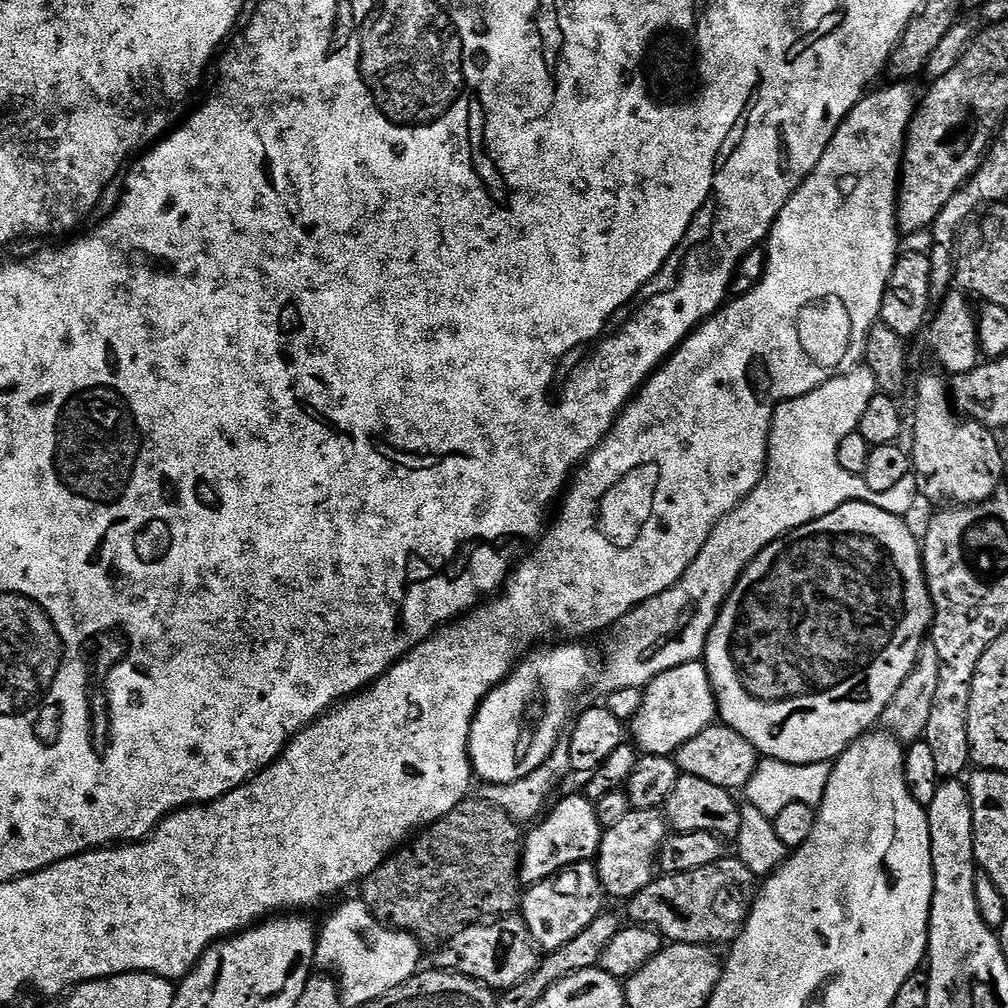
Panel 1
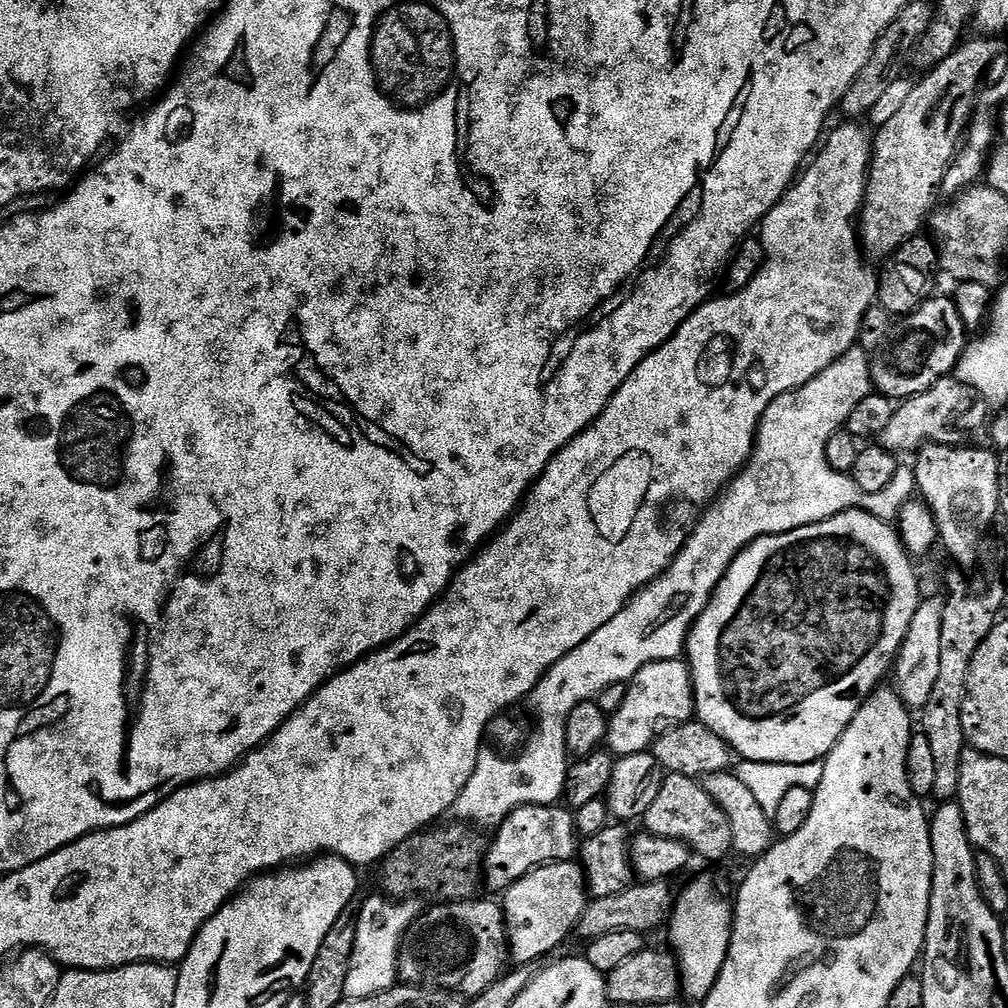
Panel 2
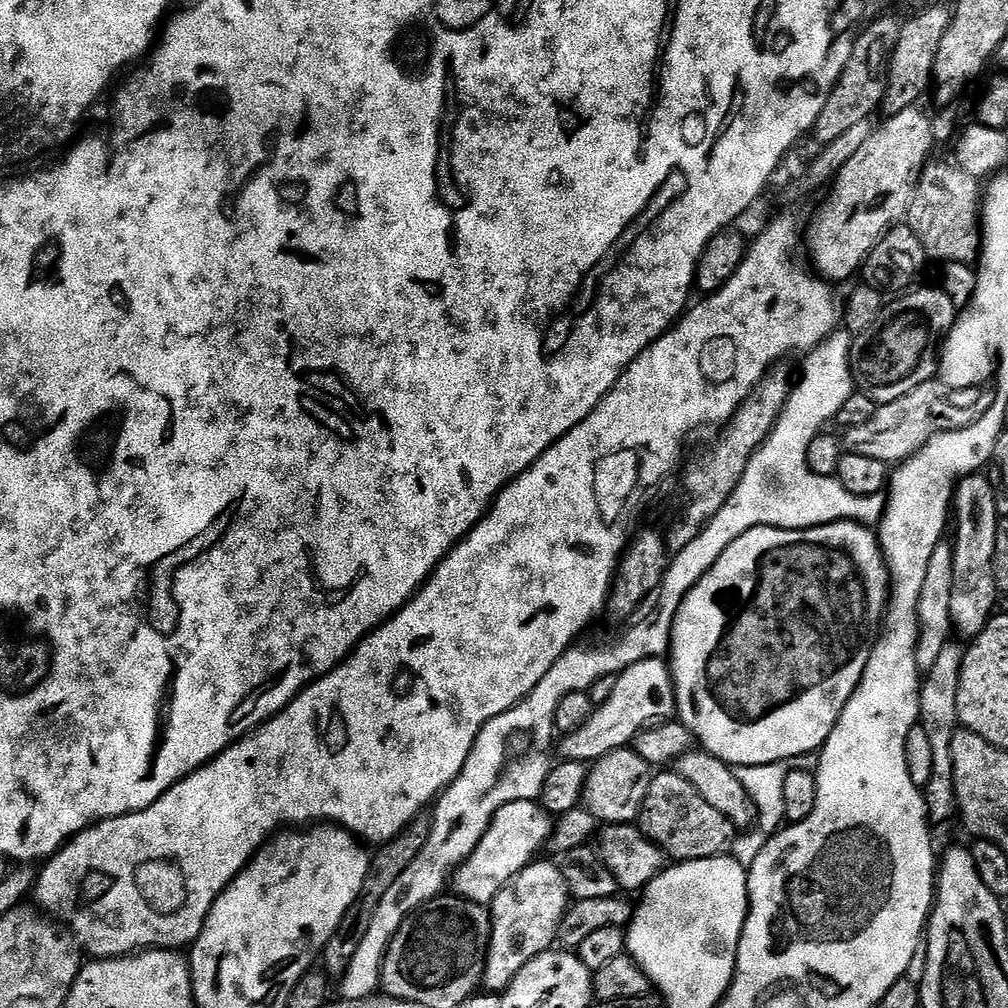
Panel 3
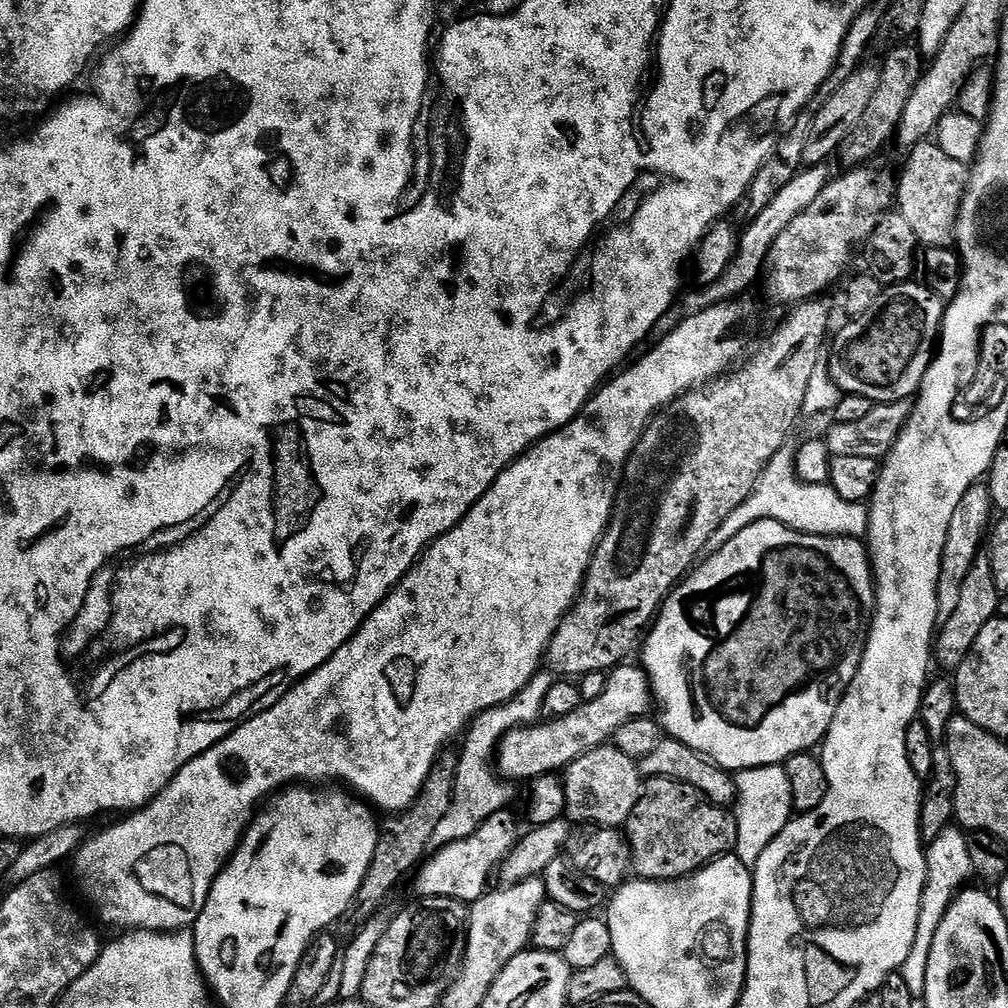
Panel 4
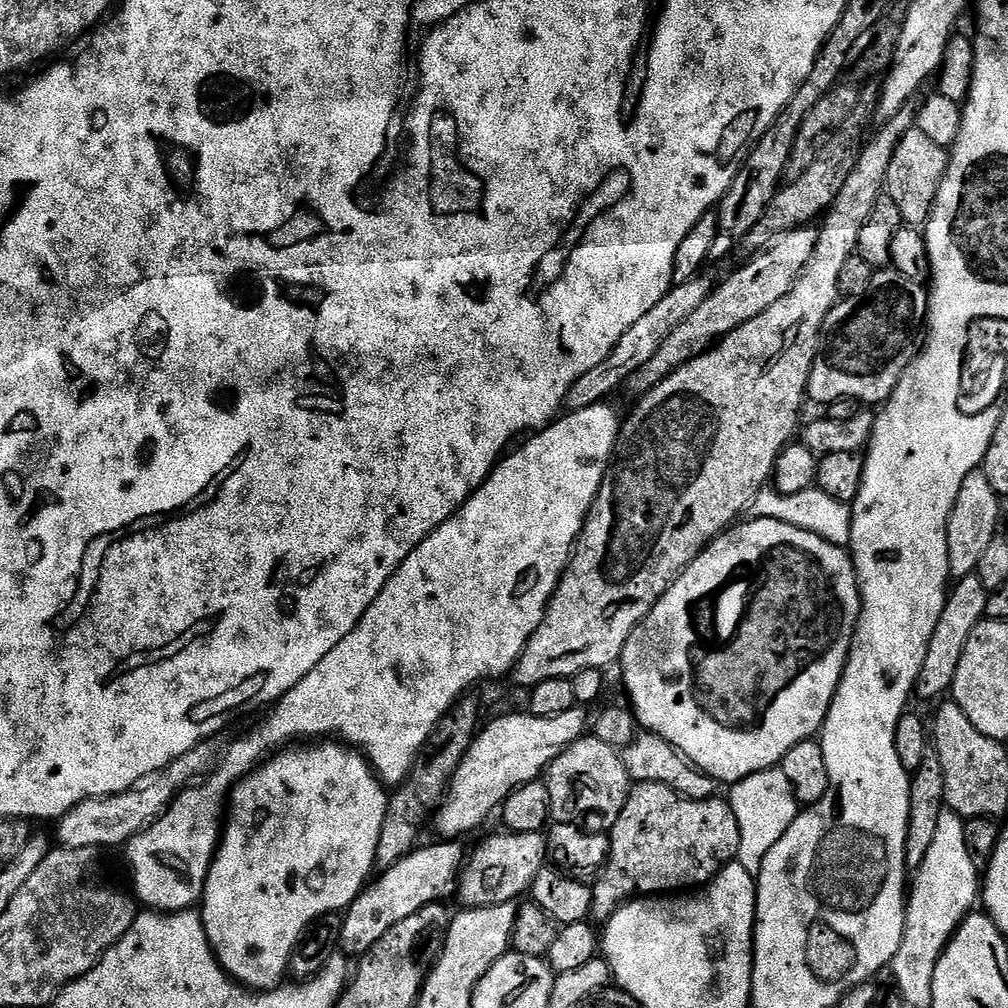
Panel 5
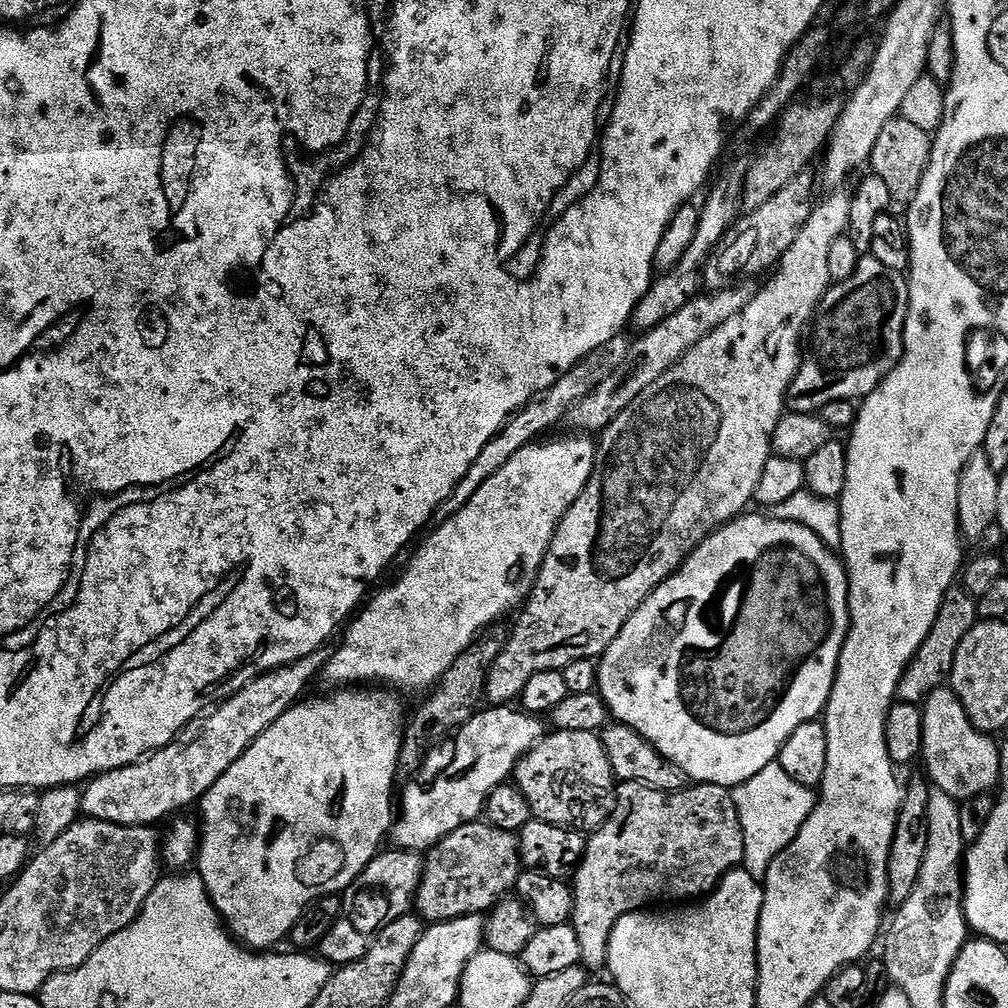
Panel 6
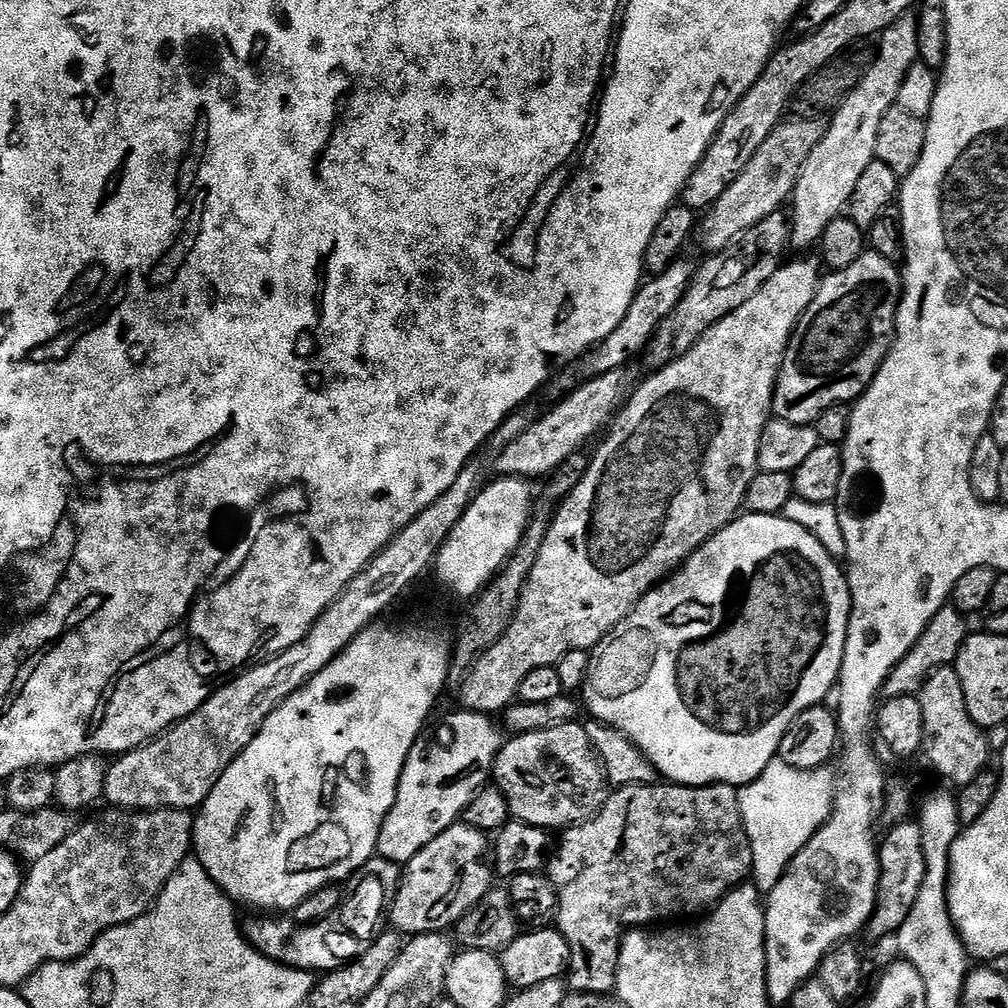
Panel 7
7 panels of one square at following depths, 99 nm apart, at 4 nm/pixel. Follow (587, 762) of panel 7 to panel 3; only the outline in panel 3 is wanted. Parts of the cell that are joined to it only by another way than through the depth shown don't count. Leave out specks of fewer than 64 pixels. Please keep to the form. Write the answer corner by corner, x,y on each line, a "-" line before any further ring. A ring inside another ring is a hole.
635,747
614,750
589,767
588,776
584,779
583,807
587,808
588,813
601,825
633,823
639,817
642,806
646,802
653,775
653,765
648,764
646,758
638,758

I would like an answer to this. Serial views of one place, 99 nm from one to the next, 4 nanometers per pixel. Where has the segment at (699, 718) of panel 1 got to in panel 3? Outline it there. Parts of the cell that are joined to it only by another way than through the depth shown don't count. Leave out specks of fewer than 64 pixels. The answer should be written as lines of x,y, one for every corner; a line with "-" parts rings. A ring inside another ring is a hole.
663,659
643,660
634,662
624,672
616,677
614,691
610,693
610,698
606,698
604,704
593,707
592,717
578,730
567,733
564,740
559,741
558,752
564,760
582,760
585,762
595,762
606,754
610,754
619,748
627,748
635,741
637,734
657,722
664,722
676,712
676,687
672,681
672,669

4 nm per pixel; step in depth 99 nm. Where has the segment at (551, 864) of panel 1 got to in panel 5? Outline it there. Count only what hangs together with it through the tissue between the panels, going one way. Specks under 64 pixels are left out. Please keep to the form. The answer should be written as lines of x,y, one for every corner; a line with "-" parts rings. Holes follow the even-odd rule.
460,842
440,843
444,844
425,843
402,858
402,862
394,862
394,866
383,869
379,873
380,877
377,875
356,897
356,901
348,905
343,913
344,925
339,943
341,949
355,954
366,953
372,949
374,942
378,942
378,938
382,938
382,934
386,934
386,930
390,930
390,926
398,926
402,918
410,918
410,914
422,910
422,906
443,901
448,898
444,896
451,892
453,895
466,859
466,848
464,852
460,845
463,843

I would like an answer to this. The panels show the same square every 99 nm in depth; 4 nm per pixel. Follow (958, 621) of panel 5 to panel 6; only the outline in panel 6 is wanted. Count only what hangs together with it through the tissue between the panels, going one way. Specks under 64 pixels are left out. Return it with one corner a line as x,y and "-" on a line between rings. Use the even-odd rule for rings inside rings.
953,586
949,590
930,634
924,639
922,646
918,646
914,658
902,674
896,691
899,703
923,705
930,694
934,694
934,690
945,687
951,681
958,646
962,646
962,638
966,638
966,634
970,634
970,630
978,623
979,614
977,597
971,596
963,586

